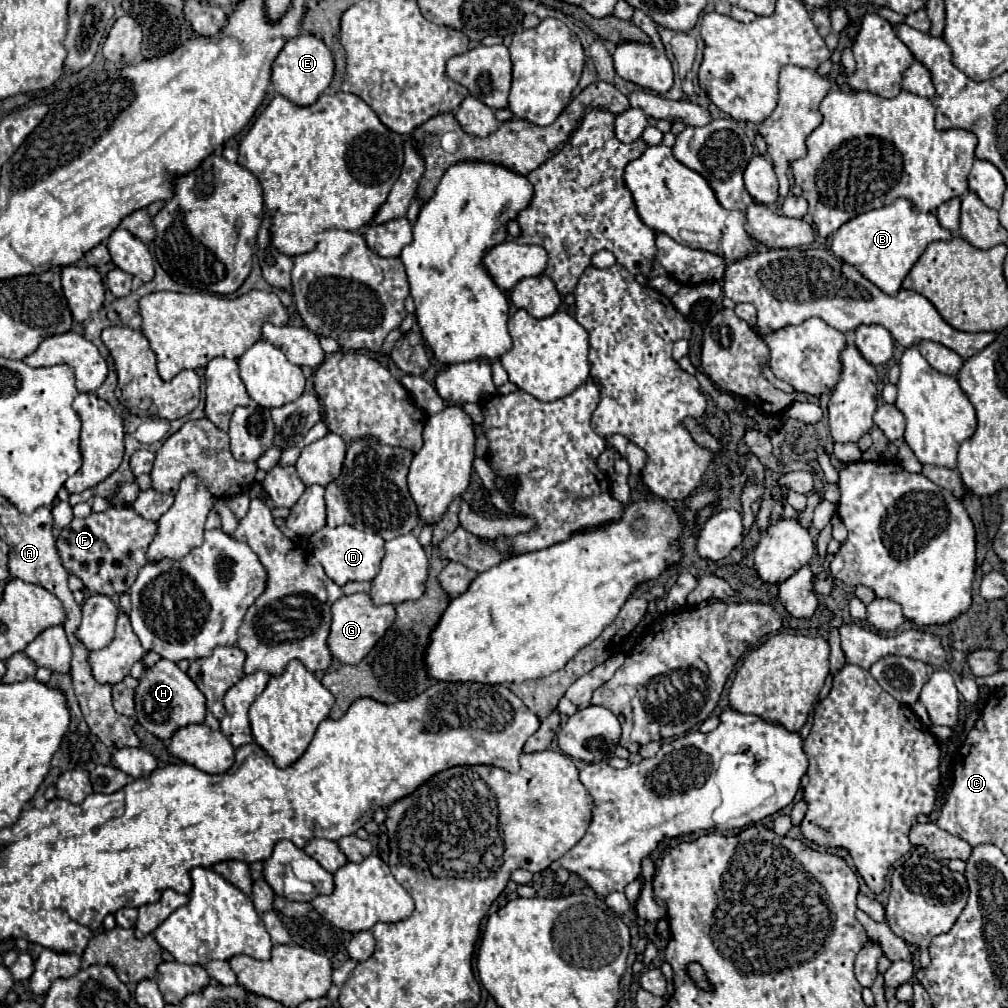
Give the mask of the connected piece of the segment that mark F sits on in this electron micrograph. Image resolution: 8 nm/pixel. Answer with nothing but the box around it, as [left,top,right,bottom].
[55,508,157,598]

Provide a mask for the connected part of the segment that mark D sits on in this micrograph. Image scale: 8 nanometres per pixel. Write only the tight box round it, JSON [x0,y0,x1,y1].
[311,526,385,586]

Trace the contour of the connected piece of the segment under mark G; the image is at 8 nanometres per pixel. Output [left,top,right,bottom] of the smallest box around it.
[327,594,395,664]

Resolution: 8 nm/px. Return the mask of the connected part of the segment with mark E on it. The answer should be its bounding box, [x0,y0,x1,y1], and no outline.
[271,34,333,106]

